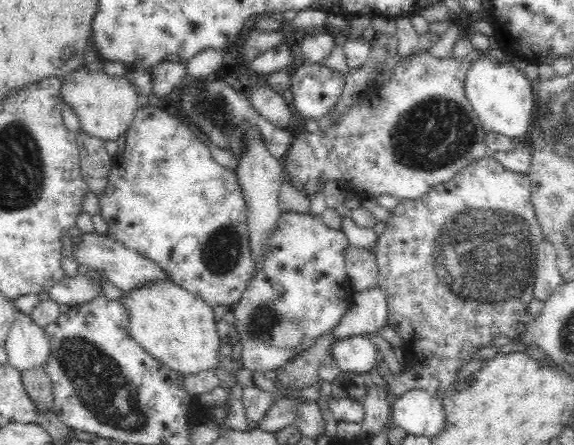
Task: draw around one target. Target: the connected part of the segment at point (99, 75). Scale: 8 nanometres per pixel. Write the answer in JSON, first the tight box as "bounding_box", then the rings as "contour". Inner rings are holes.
{"bounding_box":[60,63,139,141],"contour":[[[82,63],[68,75],[60,77],[63,103],[70,106],[79,117],[81,129],[86,134],[104,141],[116,140],[130,129],[132,120],[136,117],[139,110],[138,94],[134,90],[134,84],[130,83],[125,75],[108,75],[103,69],[90,72],[87,66]],[[65,78],[67,80],[64,80]]]}

